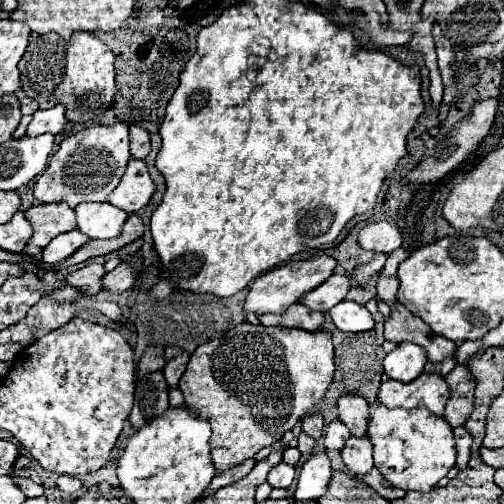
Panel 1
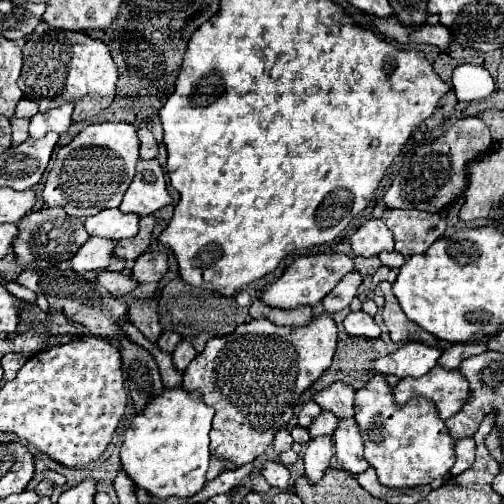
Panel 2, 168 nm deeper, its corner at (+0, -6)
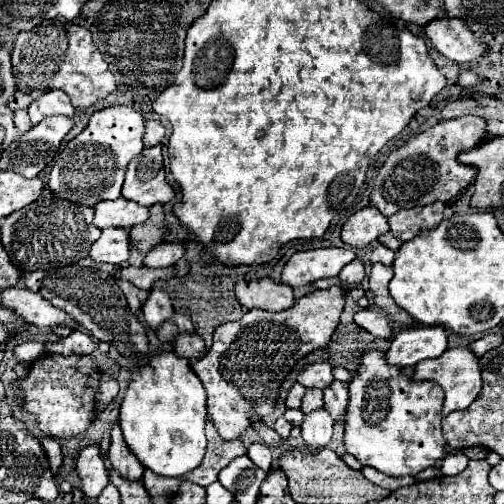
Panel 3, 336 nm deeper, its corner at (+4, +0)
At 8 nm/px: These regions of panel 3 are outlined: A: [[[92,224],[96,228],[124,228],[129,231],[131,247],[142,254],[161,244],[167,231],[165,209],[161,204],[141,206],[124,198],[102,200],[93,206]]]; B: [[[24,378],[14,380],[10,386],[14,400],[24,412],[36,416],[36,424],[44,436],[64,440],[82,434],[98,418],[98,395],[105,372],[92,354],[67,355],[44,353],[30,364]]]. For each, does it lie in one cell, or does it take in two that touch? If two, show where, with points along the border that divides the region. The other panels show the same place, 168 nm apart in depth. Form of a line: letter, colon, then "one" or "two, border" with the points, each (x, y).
A: two, border (149, 207), (148, 217), (142, 223), (137, 223), (129, 231)
B: one

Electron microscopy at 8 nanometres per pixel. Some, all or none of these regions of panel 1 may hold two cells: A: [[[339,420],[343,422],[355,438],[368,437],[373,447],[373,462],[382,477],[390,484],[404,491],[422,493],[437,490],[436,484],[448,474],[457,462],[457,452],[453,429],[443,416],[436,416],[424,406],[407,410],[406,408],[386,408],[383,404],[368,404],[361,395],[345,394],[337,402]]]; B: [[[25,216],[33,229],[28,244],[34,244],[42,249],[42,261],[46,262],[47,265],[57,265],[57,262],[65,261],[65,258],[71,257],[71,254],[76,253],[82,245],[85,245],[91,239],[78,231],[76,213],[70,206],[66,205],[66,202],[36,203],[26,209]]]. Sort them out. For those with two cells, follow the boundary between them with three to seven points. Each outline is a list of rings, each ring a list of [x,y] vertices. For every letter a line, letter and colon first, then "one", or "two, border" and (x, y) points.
A: two, border (369, 405), (368, 424), (366, 426), (367, 436)
B: two, border (76, 229), (59, 233), (41, 248)

